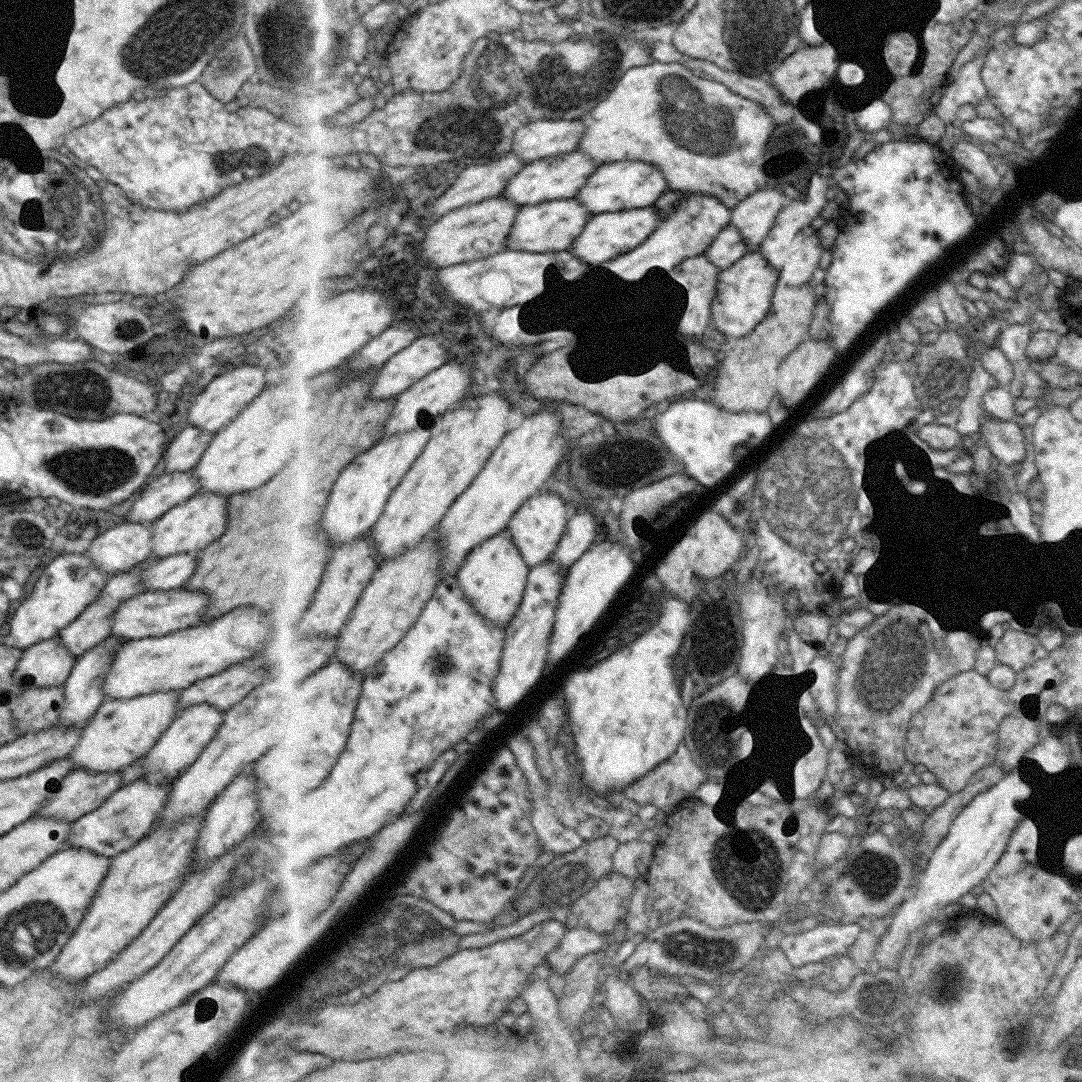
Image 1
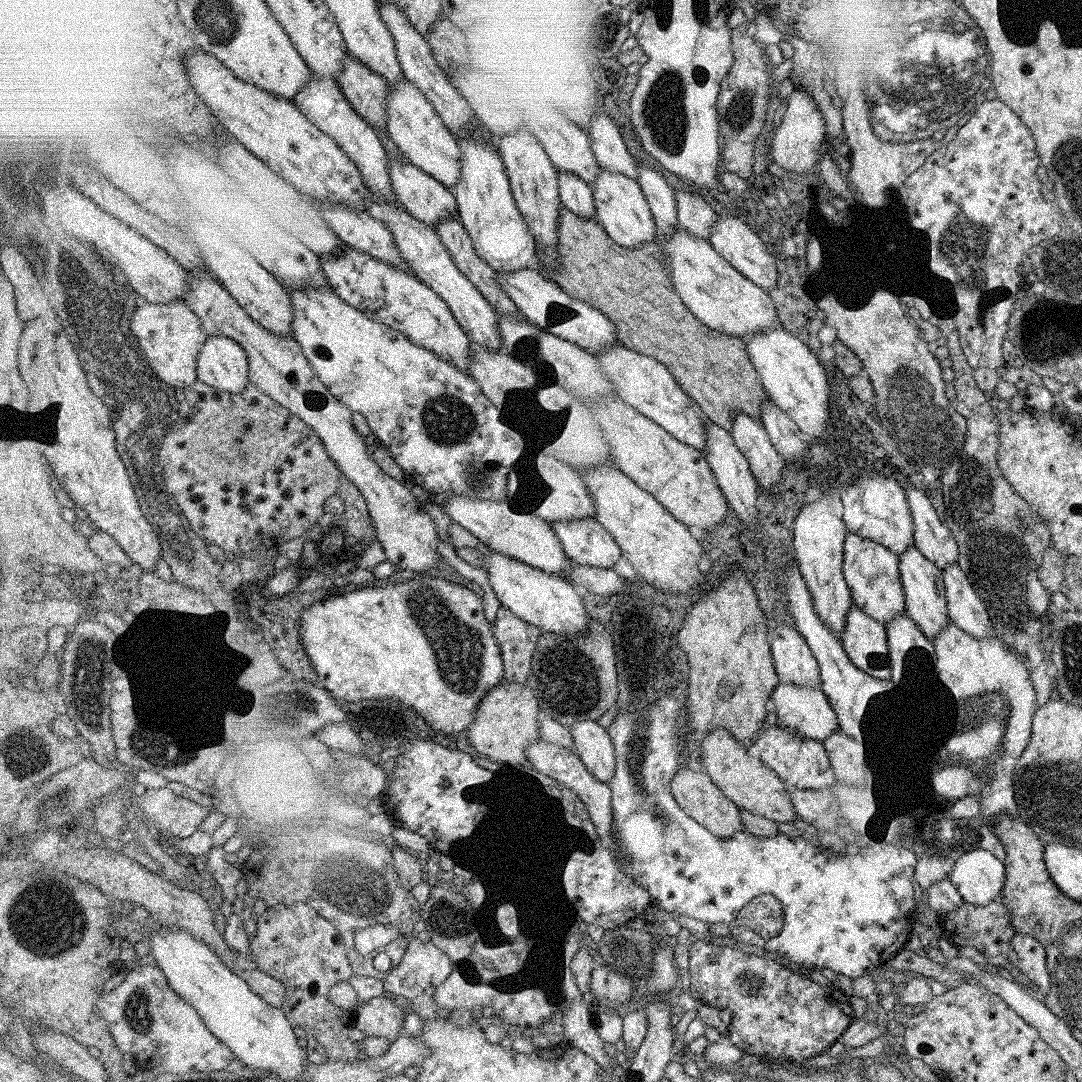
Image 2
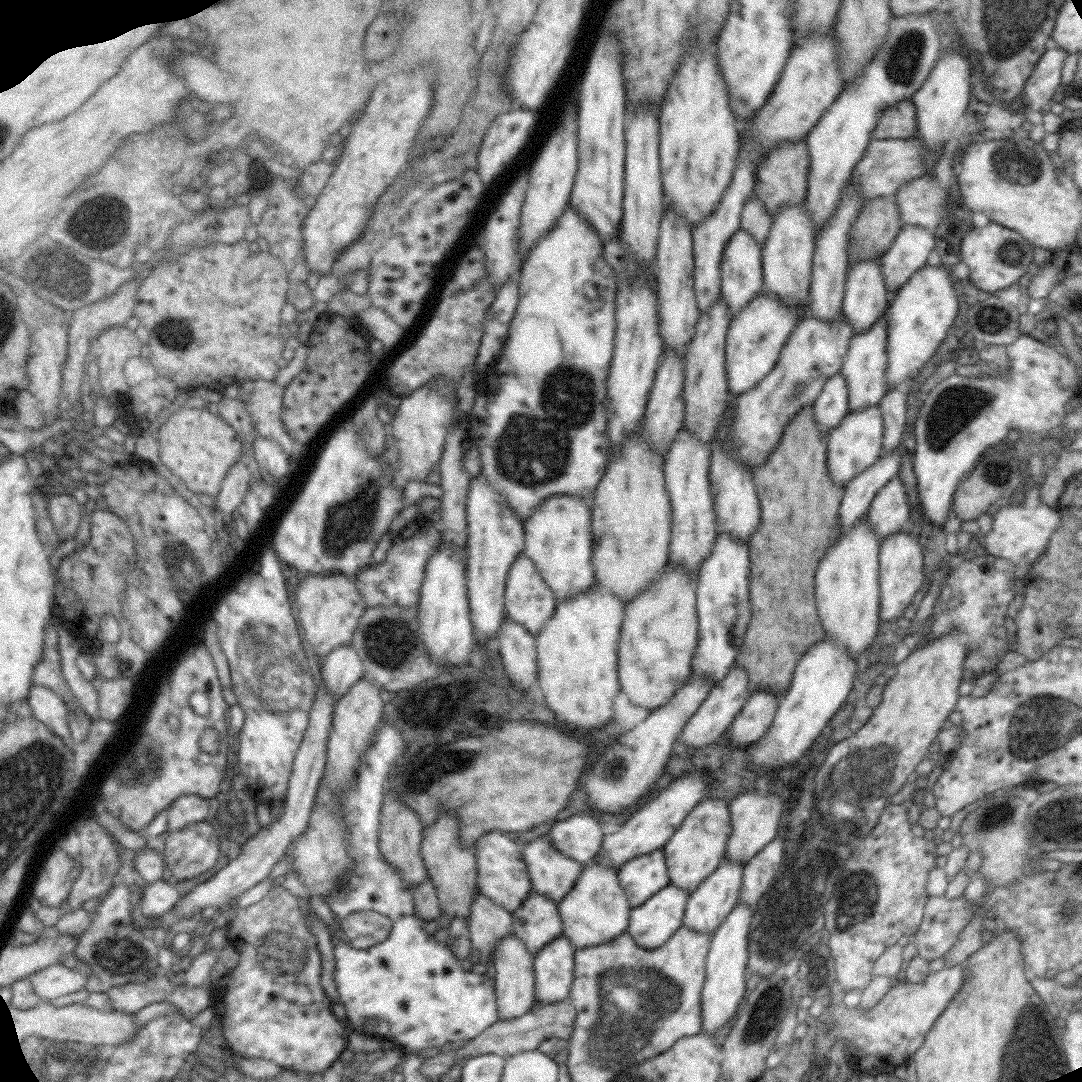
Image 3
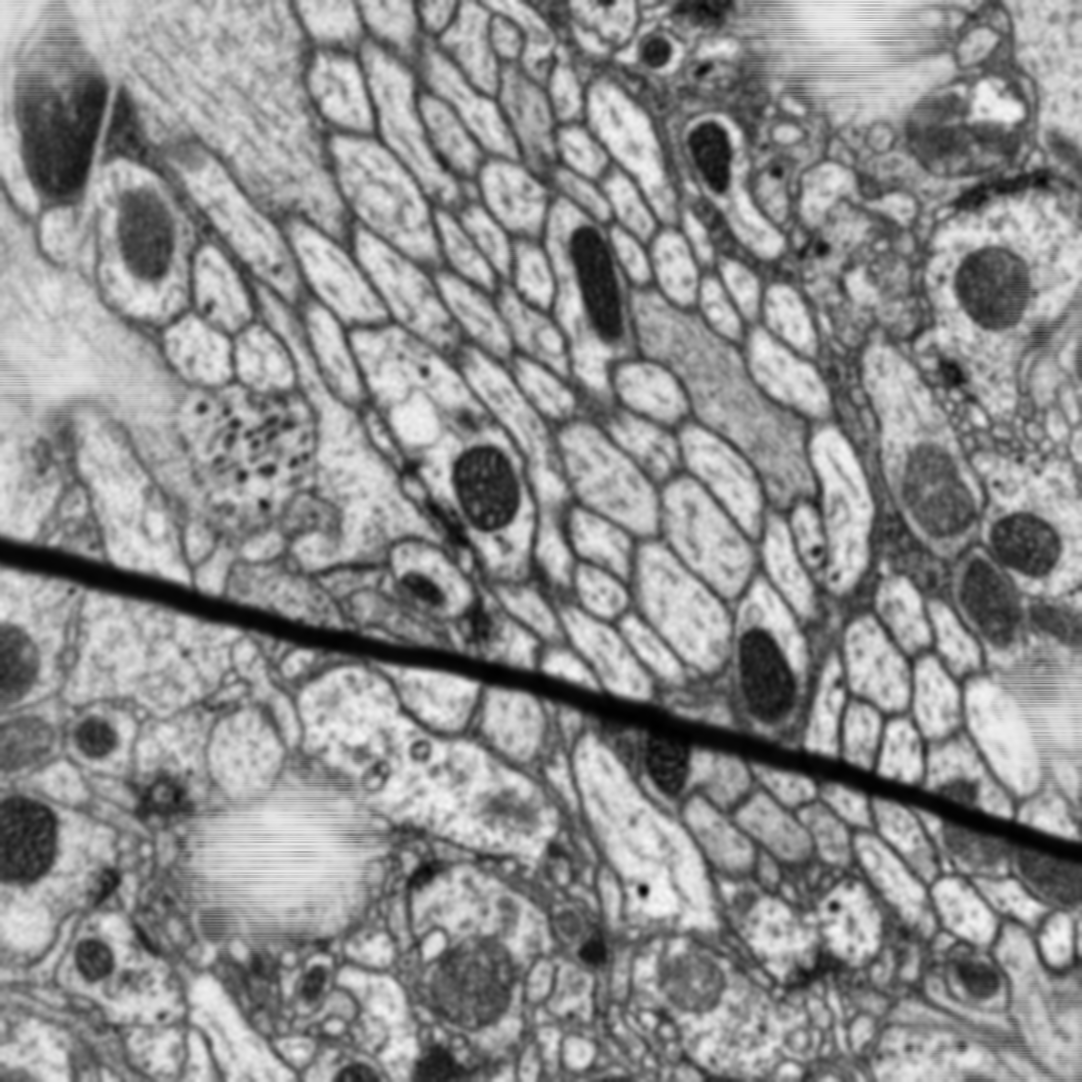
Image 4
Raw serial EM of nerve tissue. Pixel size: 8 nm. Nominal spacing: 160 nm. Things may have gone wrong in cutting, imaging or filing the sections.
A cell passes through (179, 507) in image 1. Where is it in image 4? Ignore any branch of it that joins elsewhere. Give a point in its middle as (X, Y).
(675, 272)

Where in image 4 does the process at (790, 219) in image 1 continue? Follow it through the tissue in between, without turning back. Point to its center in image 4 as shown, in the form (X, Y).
(905, 894)

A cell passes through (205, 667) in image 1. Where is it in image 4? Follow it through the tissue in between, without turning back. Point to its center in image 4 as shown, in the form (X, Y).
(532, 275)

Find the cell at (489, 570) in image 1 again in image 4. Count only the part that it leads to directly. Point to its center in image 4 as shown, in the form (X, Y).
(592, 537)

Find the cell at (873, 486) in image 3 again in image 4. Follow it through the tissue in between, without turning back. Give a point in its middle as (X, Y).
(720, 315)

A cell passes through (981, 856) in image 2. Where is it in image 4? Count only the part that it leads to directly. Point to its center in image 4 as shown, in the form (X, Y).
(962, 911)

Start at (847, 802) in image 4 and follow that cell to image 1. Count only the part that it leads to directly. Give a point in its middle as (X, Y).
(728, 246)

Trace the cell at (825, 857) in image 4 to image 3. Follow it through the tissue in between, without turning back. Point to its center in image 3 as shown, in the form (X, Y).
(490, 920)

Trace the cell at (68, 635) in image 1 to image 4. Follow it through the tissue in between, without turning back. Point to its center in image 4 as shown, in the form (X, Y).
(631, 212)

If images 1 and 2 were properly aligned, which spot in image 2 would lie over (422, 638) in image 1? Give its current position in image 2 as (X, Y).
(472, 405)

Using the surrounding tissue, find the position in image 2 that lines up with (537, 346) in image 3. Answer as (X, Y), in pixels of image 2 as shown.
(399, 417)

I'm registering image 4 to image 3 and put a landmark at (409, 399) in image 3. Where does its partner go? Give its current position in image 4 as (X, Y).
(385, 548)

